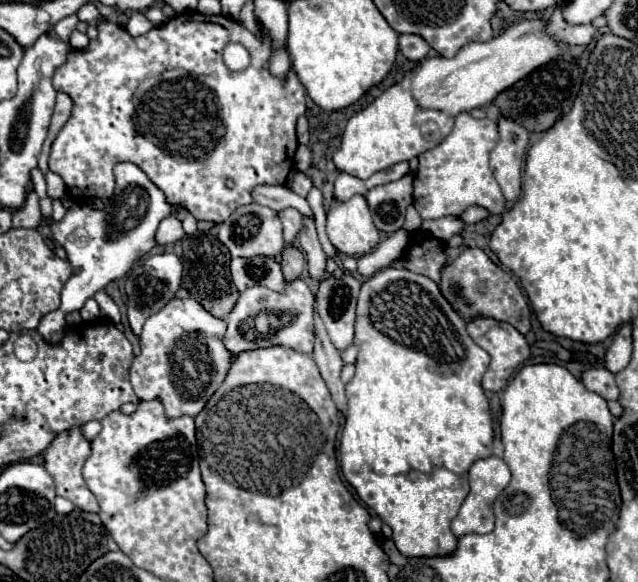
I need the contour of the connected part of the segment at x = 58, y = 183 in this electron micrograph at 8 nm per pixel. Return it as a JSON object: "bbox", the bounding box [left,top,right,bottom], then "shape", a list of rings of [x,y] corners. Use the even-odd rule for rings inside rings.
{"bbox":[45,172,65,200],"shape":[[[47,172],[45,180],[47,180],[47,196],[51,200],[61,200],[65,196],[65,184],[63,184],[63,180],[57,174],[53,174],[53,172]]]}

